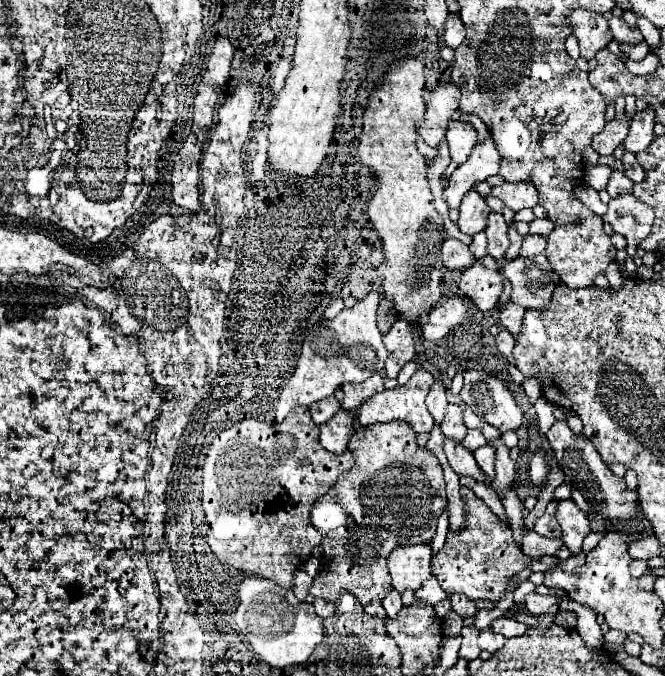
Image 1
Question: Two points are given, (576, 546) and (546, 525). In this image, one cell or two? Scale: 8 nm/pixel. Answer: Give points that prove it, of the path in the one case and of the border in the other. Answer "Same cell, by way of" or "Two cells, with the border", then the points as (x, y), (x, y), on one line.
Two cells, with the border (557, 502), (558, 507), (555, 513), (555, 517), (557, 523), (560, 525), (560, 530), (562, 531), (561, 538)

